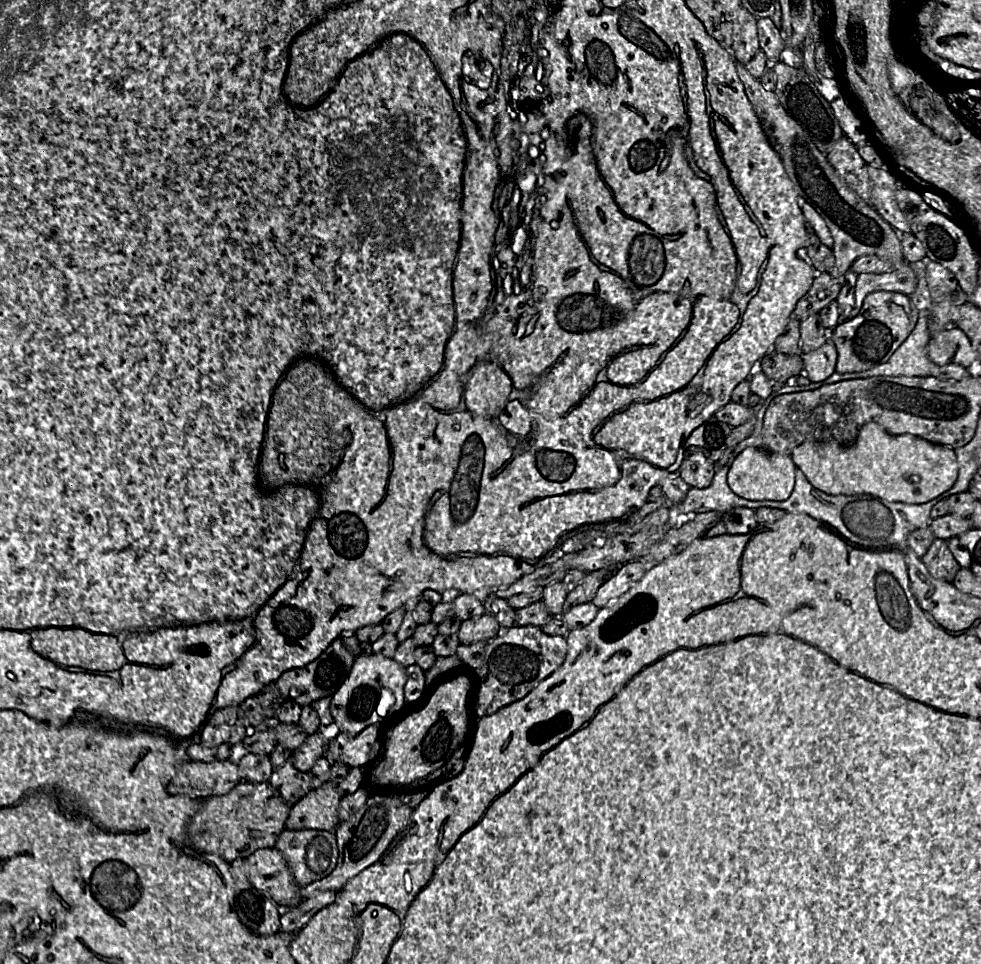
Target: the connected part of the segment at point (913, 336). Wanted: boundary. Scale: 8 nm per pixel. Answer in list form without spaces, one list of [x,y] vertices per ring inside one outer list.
[[[920,308],[919,318],[917,320],[916,326],[910,335],[906,338],[906,340],[897,348],[897,350],[892,354],[889,360],[886,363],[883,363],[874,368],[861,371],[861,372],[852,372],[852,373],[836,373],[834,372],[827,379],[820,382],[812,382],[809,385],[805,386],[796,386],[792,383],[790,384],[774,384],[774,390],[772,393],[763,400],[763,402],[772,401],[777,396],[788,393],[797,393],[804,391],[816,390],[822,386],[833,384],[836,382],[844,381],[844,380],[852,380],[852,379],[863,379],[875,376],[905,376],[905,377],[927,377],[931,376],[931,372],[936,370],[937,365],[935,365],[927,356],[927,345],[930,340],[930,333],[928,329],[929,318],[928,318],[928,310],[925,308]]]

